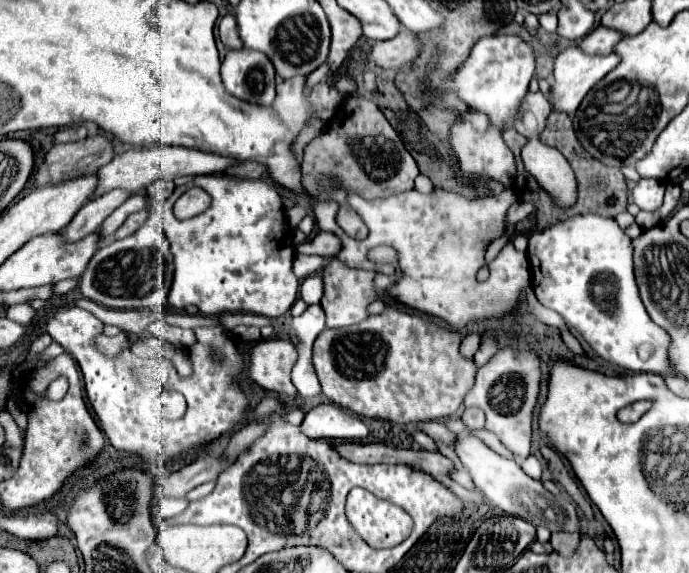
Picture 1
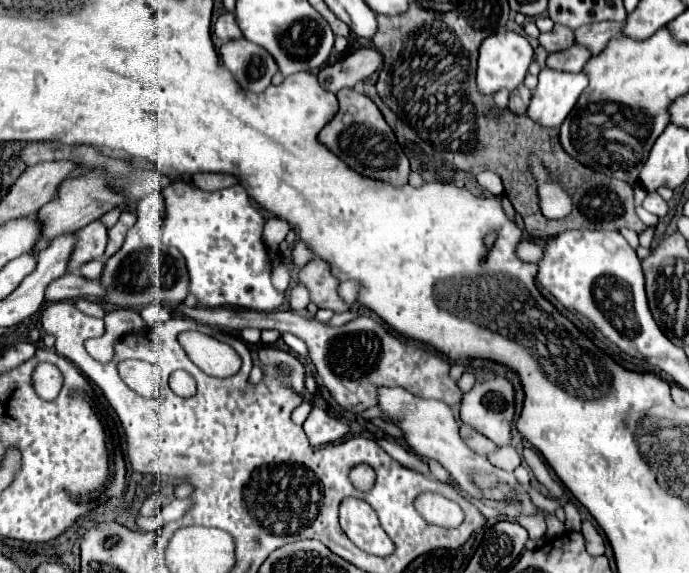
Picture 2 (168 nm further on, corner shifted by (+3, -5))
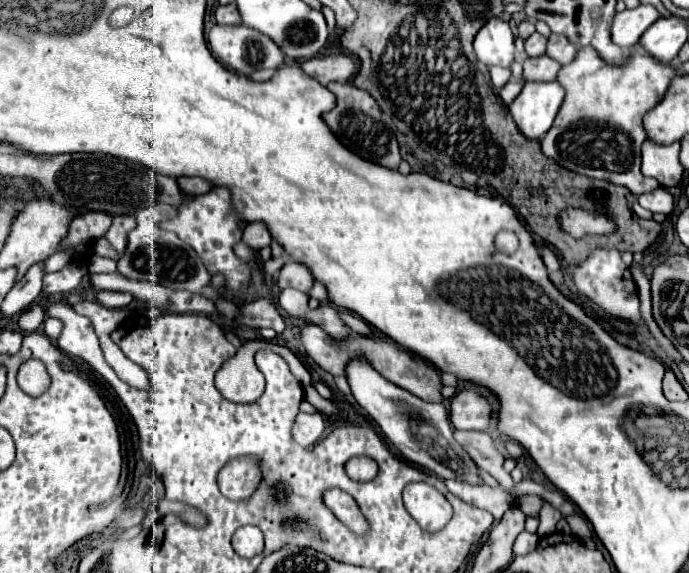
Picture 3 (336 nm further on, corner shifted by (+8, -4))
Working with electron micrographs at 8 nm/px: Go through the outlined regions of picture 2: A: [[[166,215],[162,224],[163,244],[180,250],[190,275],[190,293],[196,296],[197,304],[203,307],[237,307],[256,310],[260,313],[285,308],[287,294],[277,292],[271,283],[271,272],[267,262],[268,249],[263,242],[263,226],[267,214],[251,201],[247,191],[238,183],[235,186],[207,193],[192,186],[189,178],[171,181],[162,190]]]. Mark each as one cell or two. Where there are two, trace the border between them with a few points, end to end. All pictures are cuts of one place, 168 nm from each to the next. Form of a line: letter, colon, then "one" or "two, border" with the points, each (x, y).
A: one

